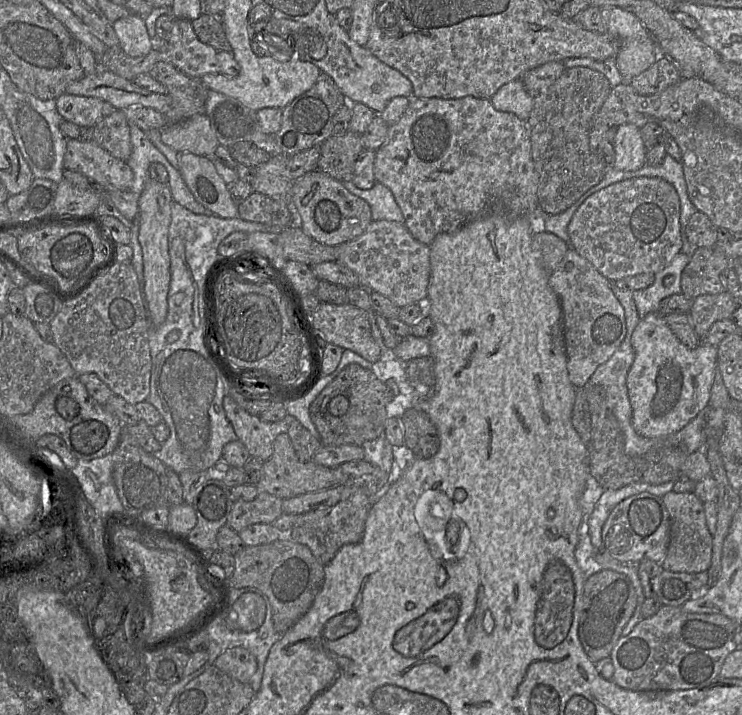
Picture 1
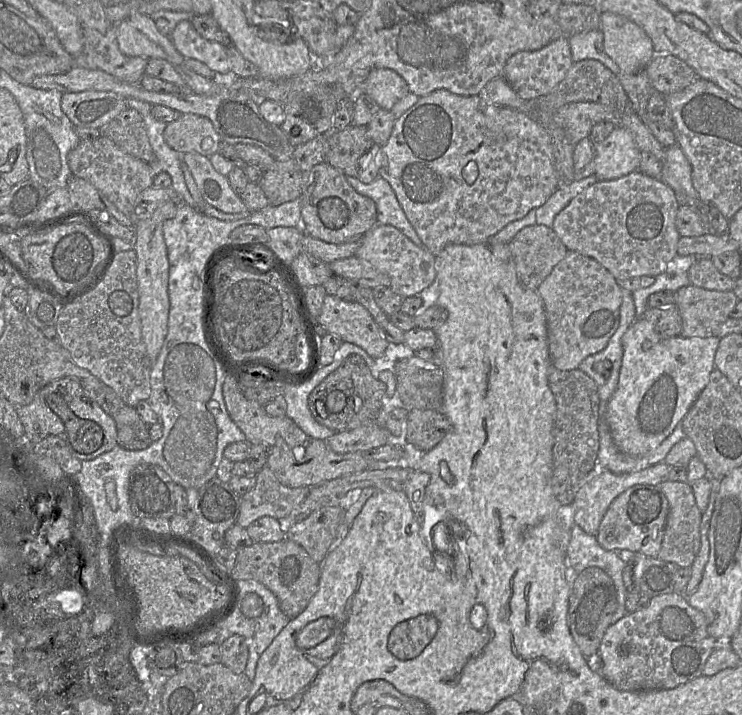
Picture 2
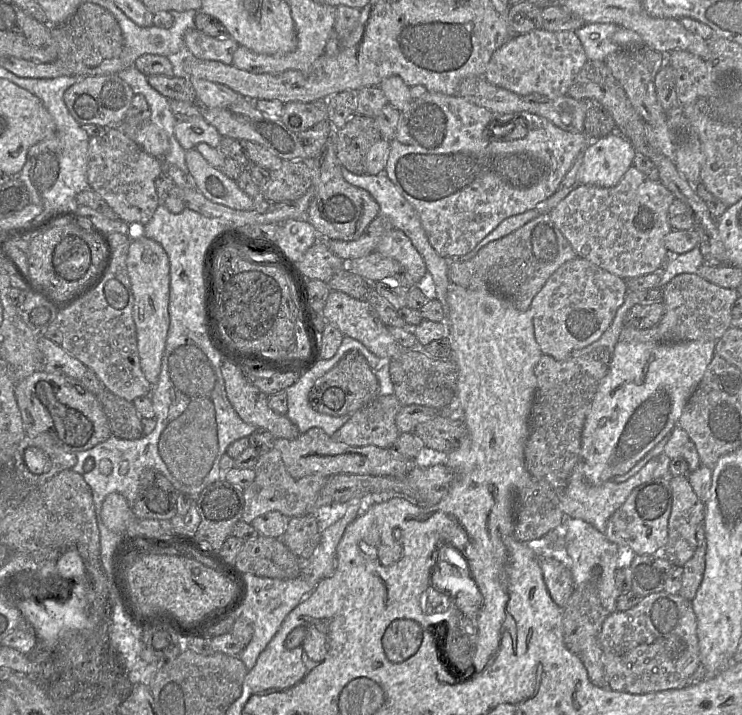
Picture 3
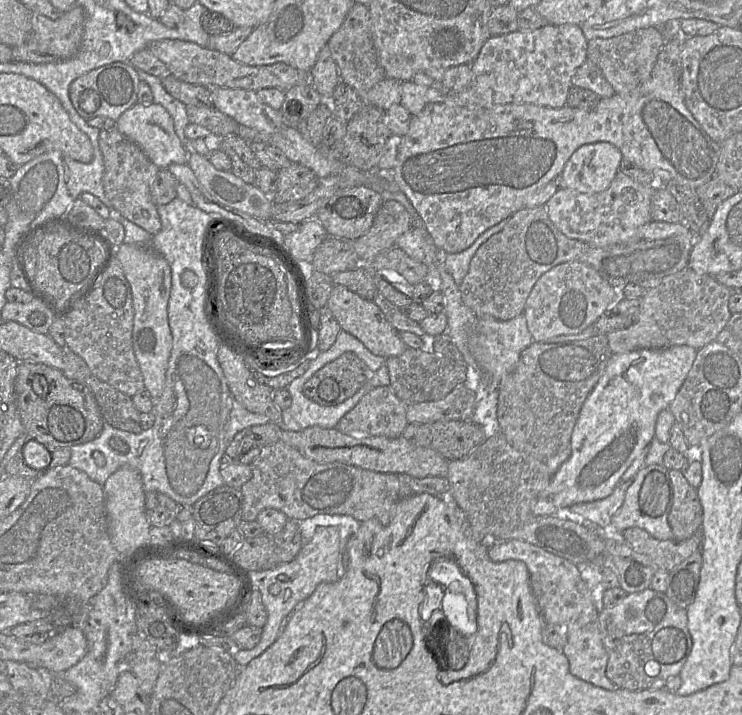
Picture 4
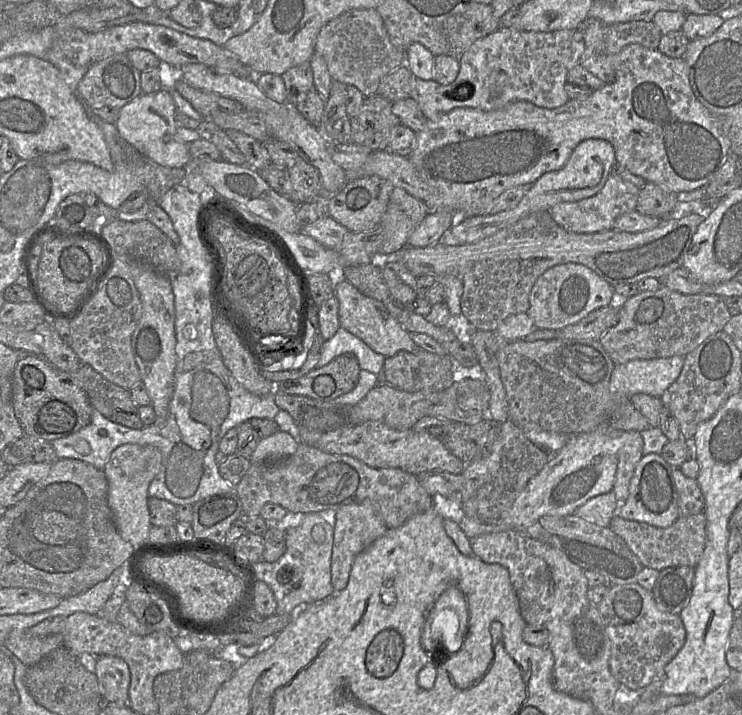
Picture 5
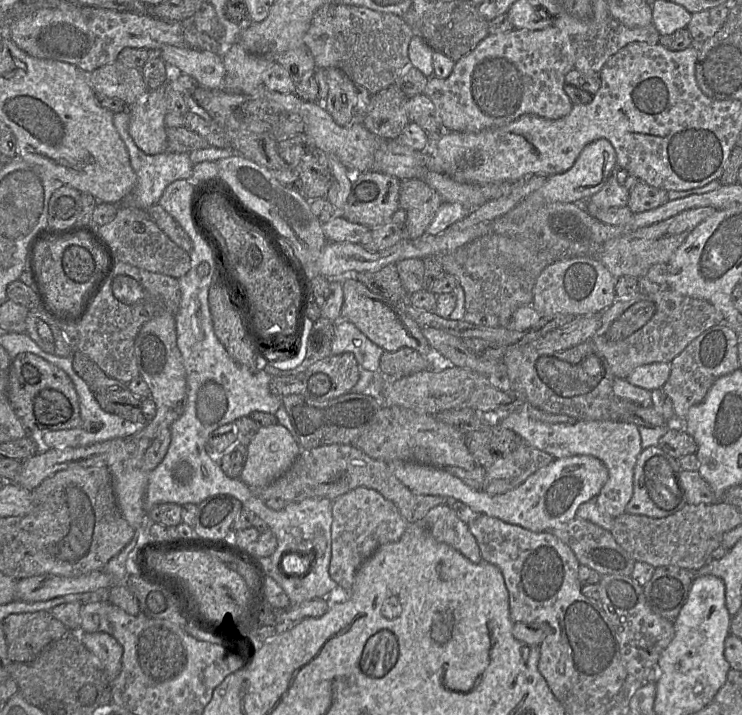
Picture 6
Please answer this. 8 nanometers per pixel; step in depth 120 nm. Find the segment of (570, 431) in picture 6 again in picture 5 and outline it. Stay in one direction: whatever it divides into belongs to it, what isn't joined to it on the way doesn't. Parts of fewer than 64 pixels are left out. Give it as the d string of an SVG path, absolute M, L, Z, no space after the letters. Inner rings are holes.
M623 431L619 437L622 439L622 446L618 452L618 464L612 489L618 502L618 510L628 498L630 480L636 464L643 456L643 438L640 432Z

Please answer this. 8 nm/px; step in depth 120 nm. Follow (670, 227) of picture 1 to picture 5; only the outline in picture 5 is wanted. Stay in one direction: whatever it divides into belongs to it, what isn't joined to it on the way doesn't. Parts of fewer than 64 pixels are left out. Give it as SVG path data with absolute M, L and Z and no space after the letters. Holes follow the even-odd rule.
M615 173L607 178L603 188L594 196L576 202L558 203L550 210L554 221L564 230L576 234L594 234L612 230L615 220L624 213L636 210L640 189Z

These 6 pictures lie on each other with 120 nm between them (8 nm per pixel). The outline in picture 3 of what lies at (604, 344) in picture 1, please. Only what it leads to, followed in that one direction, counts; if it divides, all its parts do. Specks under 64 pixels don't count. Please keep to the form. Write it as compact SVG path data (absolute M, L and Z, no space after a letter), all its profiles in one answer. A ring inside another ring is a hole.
M576 257L562 264L533 298L535 339L543 354L562 361L573 351L597 341L613 321L628 293L626 280L596 264Z

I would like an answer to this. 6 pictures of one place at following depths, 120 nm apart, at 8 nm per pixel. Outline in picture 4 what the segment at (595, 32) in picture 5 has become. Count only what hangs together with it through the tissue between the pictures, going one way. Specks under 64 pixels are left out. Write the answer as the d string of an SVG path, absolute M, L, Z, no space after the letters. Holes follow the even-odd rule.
M657 27L642 28L611 38L594 38L587 43L587 59L600 68L615 94L625 95L650 78L665 42L663 31Z

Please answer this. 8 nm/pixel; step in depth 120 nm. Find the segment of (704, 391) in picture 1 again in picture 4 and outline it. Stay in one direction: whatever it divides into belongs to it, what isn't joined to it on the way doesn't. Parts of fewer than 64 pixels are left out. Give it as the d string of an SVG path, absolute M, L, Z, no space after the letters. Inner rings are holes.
M686 345L666 349L638 349L612 354L602 376L584 401L571 437L571 455L554 473L547 488L533 504L536 516L563 512L577 503L588 503L609 496L633 461L655 438L658 414L668 409L683 384L697 350Z

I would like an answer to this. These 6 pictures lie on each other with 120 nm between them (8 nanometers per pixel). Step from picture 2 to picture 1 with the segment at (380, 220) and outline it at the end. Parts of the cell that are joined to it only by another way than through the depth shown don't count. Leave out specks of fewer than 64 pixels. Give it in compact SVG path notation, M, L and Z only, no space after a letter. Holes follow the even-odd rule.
M352 181L342 182L343 186L355 196L365 200L371 209L373 221L388 220L404 225L405 220L391 190L376 182L371 189L359 189Z

